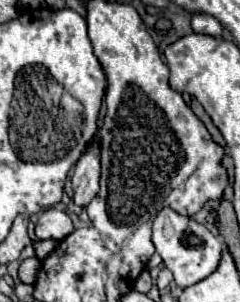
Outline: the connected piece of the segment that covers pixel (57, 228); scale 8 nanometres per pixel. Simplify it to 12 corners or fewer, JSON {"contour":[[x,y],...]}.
{"contour":[[48,208],[36,222],[40,240],[64,240],[74,230],[60,208]]}

